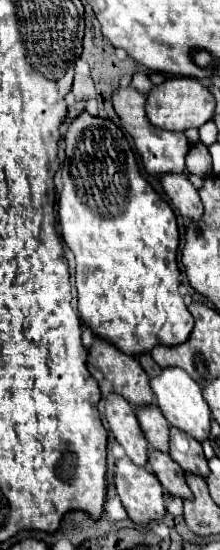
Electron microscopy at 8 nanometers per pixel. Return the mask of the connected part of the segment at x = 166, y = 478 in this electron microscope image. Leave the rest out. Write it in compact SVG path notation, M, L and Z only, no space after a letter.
M151 449L147 467L159 477L165 491L181 499L191 499L191 489L185 483L185 471L169 457L169 453Z

